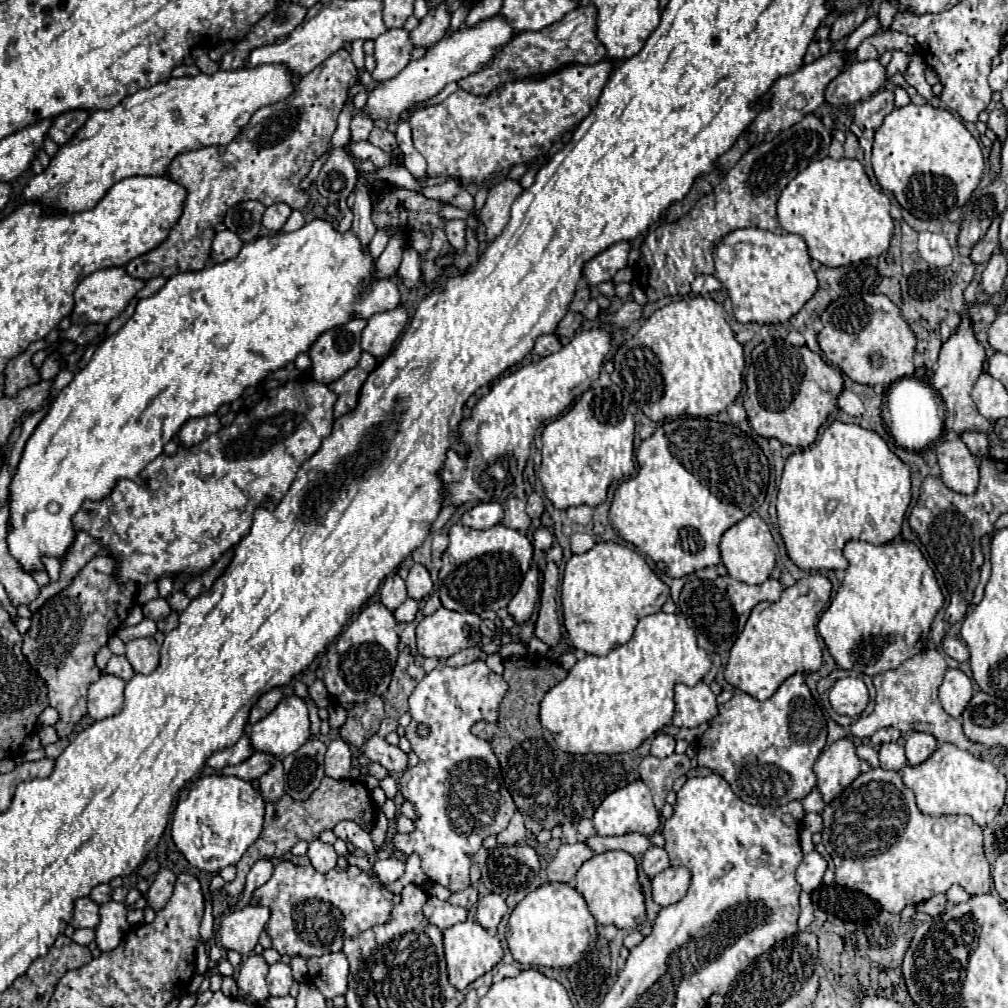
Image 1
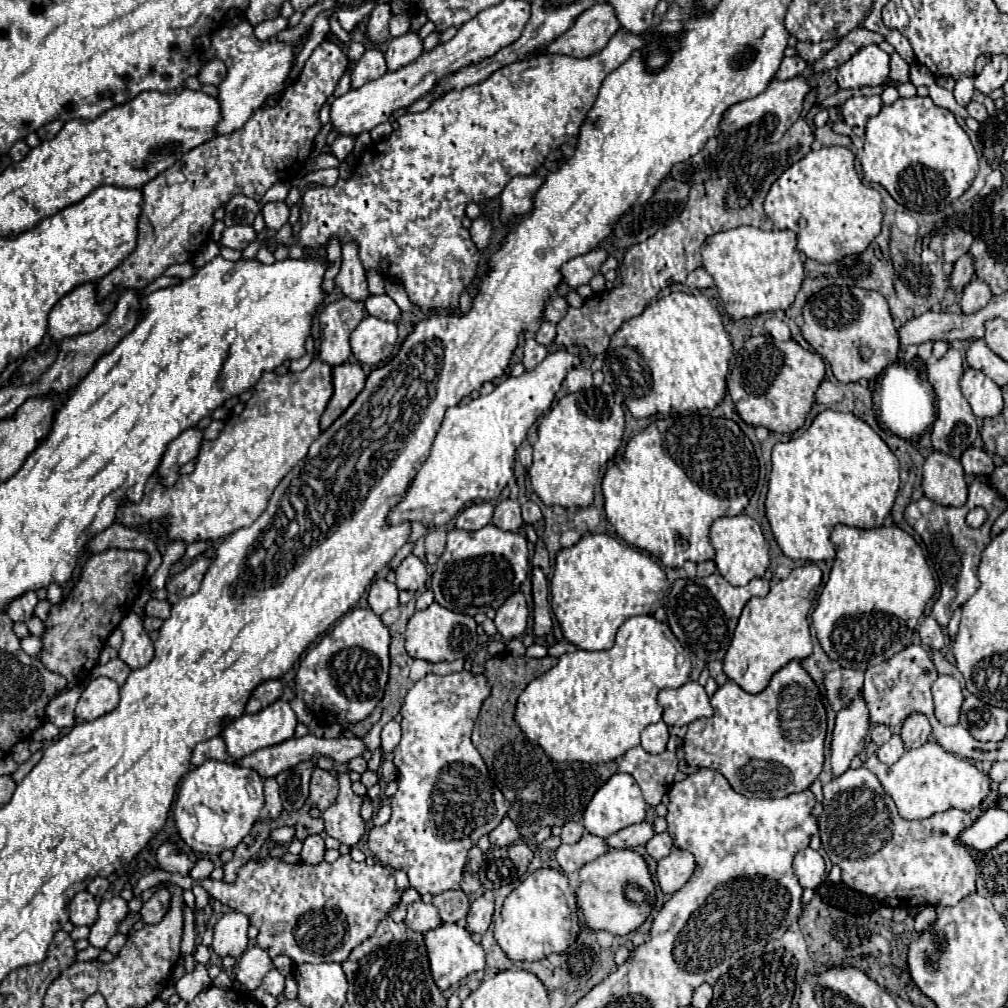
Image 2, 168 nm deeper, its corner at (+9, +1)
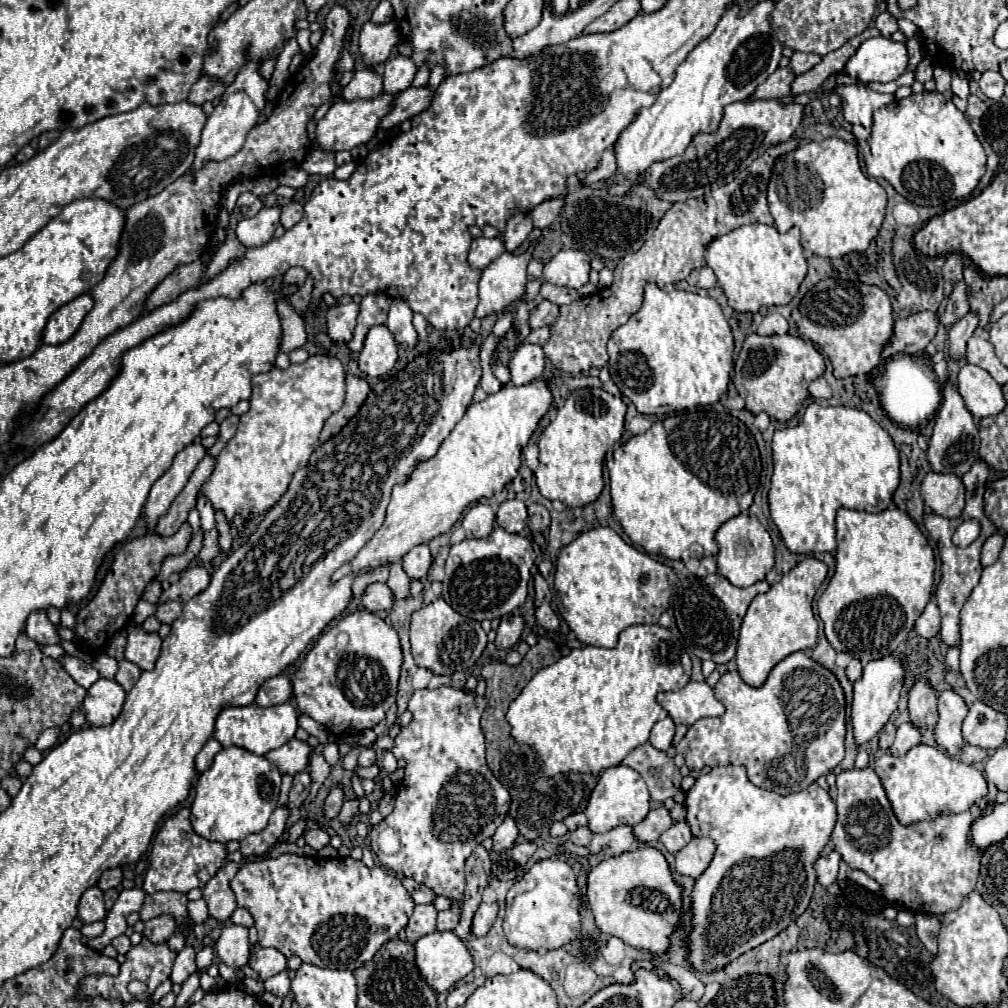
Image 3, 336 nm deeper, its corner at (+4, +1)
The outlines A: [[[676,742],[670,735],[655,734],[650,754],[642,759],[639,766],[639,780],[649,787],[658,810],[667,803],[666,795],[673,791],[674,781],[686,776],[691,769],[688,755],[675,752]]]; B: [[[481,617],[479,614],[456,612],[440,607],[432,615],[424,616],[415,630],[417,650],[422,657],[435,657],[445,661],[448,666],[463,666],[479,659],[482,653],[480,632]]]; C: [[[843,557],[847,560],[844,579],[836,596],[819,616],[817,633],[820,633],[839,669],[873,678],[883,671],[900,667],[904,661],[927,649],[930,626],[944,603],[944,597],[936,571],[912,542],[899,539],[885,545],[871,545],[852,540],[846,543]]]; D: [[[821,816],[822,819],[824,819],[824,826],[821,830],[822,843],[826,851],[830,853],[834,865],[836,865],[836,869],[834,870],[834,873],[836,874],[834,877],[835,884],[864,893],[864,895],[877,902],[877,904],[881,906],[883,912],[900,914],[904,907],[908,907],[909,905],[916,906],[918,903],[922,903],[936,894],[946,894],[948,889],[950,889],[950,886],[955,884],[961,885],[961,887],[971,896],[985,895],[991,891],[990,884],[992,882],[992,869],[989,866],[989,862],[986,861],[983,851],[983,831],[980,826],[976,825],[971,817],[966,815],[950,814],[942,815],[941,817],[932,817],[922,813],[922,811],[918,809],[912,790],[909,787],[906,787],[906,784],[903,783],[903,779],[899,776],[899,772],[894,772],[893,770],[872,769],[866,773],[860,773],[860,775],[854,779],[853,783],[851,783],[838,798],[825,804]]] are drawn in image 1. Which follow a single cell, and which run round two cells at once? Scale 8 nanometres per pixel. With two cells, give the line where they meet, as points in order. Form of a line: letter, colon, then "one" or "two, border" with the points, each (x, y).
A: two, border (675, 752), (663, 758), (650, 754)
B: two, border (480, 646), (467, 646), (444, 660)
C: one
D: one

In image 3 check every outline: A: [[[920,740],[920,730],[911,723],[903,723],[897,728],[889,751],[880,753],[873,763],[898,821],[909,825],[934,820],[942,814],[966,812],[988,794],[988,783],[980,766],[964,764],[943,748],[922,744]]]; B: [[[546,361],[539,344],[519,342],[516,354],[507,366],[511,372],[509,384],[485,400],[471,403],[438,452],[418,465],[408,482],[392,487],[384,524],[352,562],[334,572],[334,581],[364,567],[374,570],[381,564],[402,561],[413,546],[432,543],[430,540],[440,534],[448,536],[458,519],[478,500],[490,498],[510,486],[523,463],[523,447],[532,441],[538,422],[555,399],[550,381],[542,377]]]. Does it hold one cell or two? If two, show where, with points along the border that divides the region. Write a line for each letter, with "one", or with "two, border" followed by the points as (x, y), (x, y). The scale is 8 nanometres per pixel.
A: two, border (921, 743), (914, 745), (904, 755), (895, 756), (888, 752)
B: two, border (541, 376), (520, 385), (508, 384)

